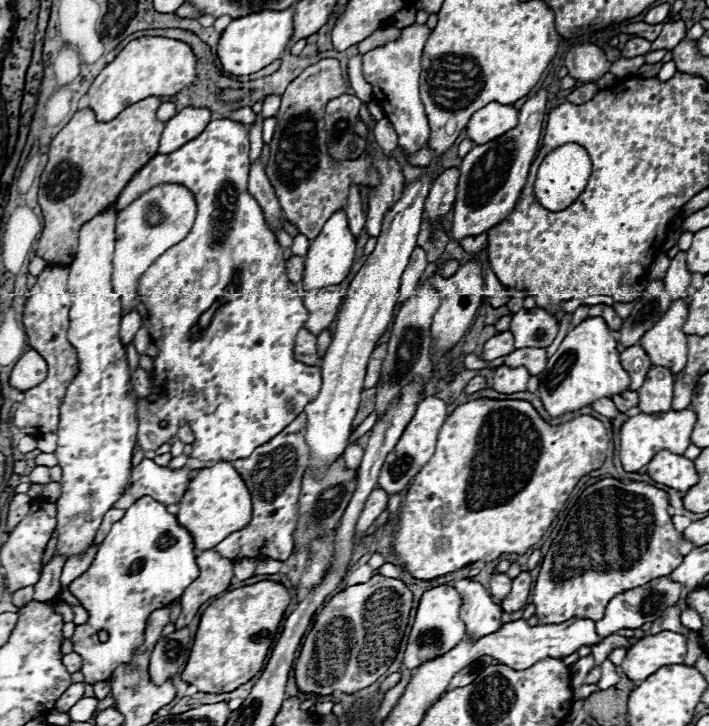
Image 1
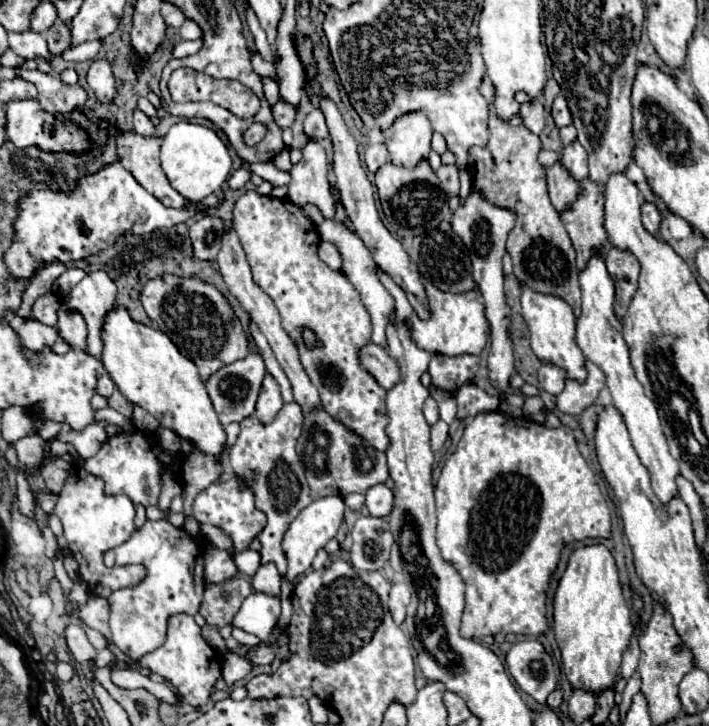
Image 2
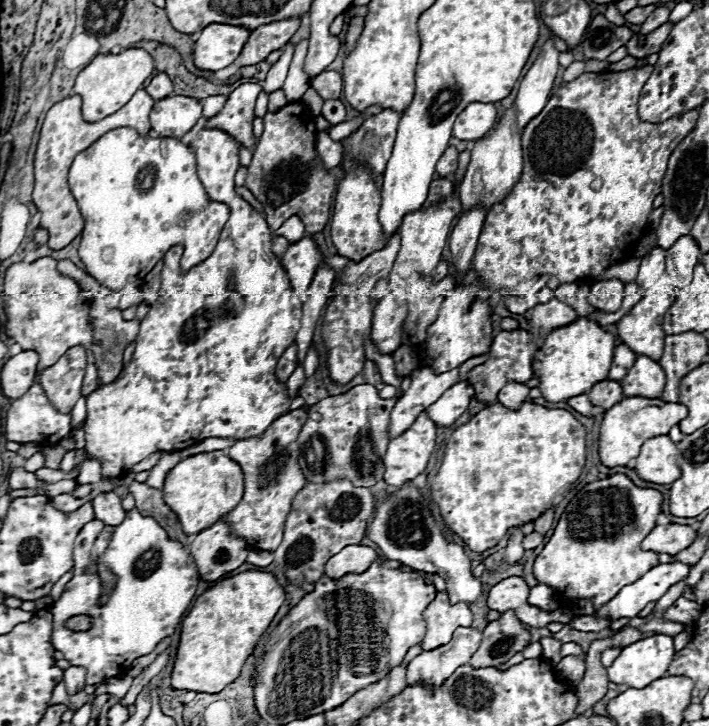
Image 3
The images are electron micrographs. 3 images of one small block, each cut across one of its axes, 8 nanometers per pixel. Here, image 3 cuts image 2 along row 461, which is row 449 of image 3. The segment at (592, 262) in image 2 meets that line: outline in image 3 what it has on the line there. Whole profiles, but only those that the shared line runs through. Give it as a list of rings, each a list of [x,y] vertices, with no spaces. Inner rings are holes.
[[[668,436],[650,438],[640,450],[634,470],[646,482],[672,484],[676,478],[680,478],[680,468],[676,464],[676,444]]]

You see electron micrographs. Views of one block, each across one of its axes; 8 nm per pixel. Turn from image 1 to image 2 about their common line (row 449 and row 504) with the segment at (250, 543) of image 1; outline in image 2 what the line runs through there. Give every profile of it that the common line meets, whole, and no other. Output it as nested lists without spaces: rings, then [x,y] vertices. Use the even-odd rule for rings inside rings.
[[[292,402],[284,404],[282,410],[276,414],[274,422],[262,424],[256,416],[250,416],[240,422],[240,436],[238,442],[230,448],[228,460],[232,464],[232,470],[250,480],[254,476],[254,492],[256,492],[256,508],[266,512],[268,524],[264,532],[258,536],[262,542],[262,564],[264,562],[276,562],[278,572],[286,576],[288,570],[288,560],[282,550],[282,540],[288,530],[288,524],[300,514],[302,508],[306,508],[312,498],[310,498],[310,488],[304,476],[304,466],[300,464],[300,458],[296,454],[296,440],[302,430],[302,408]]]

